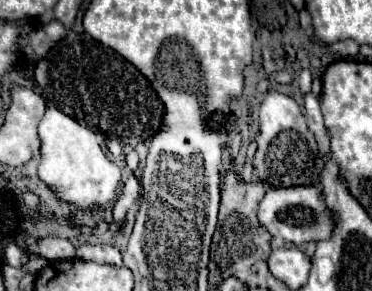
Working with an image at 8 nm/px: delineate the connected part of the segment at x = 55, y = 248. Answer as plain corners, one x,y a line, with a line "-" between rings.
47,237
47,239
33,239
29,241
29,251
43,255
47,261
63,261
63,259
75,259
75,247
59,237

